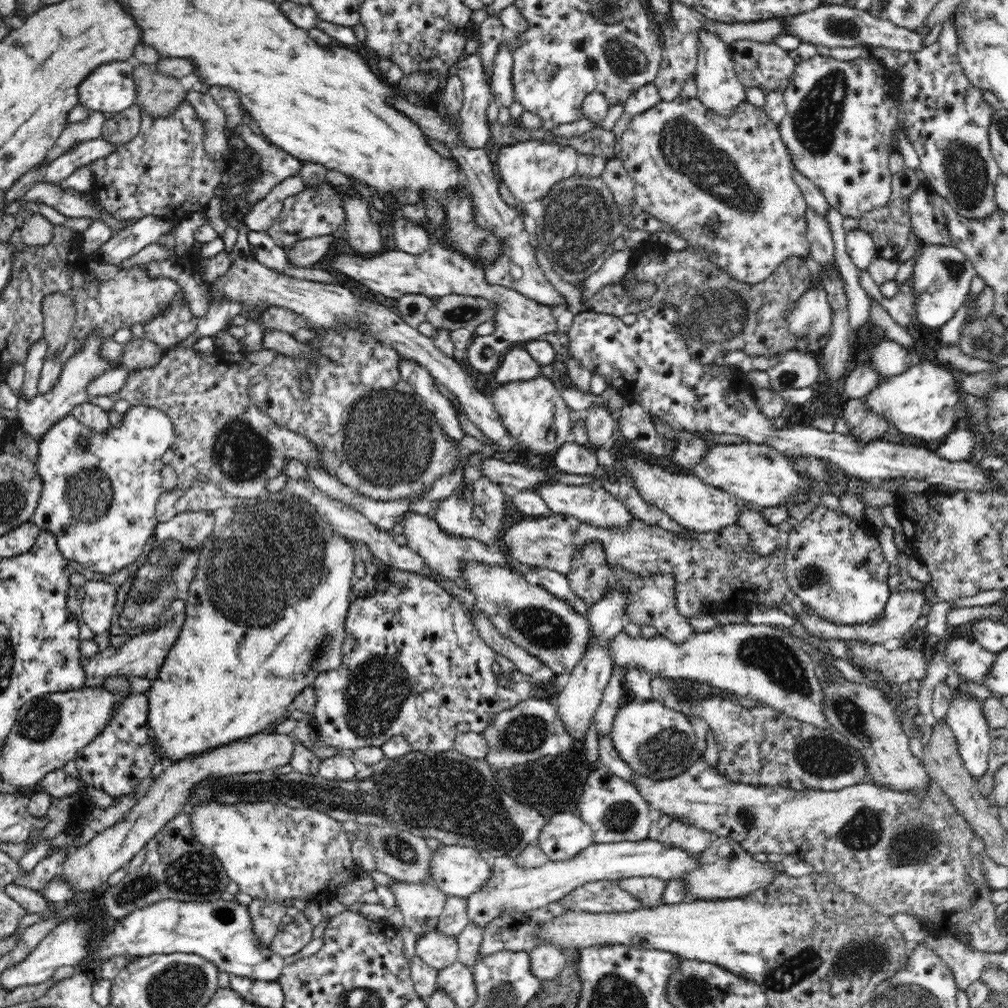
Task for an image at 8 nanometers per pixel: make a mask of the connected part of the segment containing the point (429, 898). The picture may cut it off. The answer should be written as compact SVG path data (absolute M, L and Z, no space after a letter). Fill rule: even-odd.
M394 882L396 905L401 909L404 924L416 936L437 929L448 896L434 885Z

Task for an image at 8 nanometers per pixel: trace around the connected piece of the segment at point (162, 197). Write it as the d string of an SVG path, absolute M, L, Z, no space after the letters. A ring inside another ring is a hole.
M186 99L180 101L174 110L166 116L154 117L141 109L138 134L128 142L116 143L113 149L102 158L89 162L94 175L93 193L105 210L120 220L140 219L146 216L164 216L166 220L174 216L186 217L190 213L204 211L208 202L214 198L215 189L222 182L224 161L212 158L206 151L204 138L206 127L203 121Z

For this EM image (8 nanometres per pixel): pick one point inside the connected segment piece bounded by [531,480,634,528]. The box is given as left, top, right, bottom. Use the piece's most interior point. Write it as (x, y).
(595, 505)

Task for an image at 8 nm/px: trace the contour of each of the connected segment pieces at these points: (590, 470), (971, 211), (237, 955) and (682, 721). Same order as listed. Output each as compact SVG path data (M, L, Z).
M565 442L558 451L551 455L551 463L557 472L578 476L597 476L603 472L596 450L574 442Z
M951 19L942 24L942 29L940 30L940 35L937 42L934 42L934 44L928 46L928 48L923 48L922 50L911 54L910 61L901 68L898 78L901 80L901 84L903 86L903 99L905 100L906 112L905 126L909 128L909 141L913 144L915 151L920 157L920 169L922 172L924 172L926 178L925 185L932 188L936 194L948 201L952 205L952 208L960 216L968 219L982 220L982 218L988 218L988 216L992 216L992 214L994 214L994 212L996 212L998 209L995 200L995 181L997 180L998 176L1000 176L1001 170L993 158L987 135L987 130L989 129L988 125L991 123L991 114L995 110L990 109L990 107L986 105L986 102L982 97L983 92L978 90L978 88L972 85L968 78L966 78L963 68L959 64L958 46L958 35Z
M162 900L153 902L145 908L134 910L128 917L123 917L116 925L116 930L100 942L97 950L98 960L112 960L114 954L134 957L152 956L152 954L197 954L213 964L219 972L260 980L278 981L284 968L283 956L269 946L259 942L257 934L248 928L252 917L247 906L234 900L210 900L210 902L182 902L180 900Z
M653 698L620 705L610 737L622 760L632 767L635 774L654 781L669 780L686 772L697 756L697 736L690 718Z

